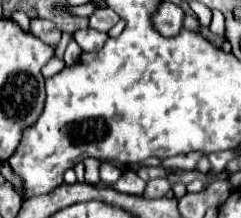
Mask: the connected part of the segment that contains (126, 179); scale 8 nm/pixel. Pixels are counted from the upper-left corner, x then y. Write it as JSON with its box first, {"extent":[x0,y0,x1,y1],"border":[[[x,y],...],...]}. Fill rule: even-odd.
{"extent":[94,171,146,195],"border":[[[124,171],[116,183],[98,181],[98,183],[94,183],[94,187],[96,189],[114,189],[124,195],[140,195],[146,189],[146,182],[142,181],[134,171]]]}

